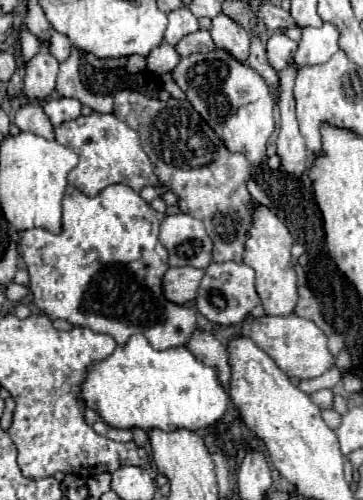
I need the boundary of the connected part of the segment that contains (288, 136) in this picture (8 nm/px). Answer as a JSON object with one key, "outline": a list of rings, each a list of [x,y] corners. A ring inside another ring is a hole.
{"outline":[[[290,62],[284,70],[278,72],[280,76],[280,94],[278,94],[278,108],[280,108],[280,132],[278,132],[278,154],[282,158],[282,170],[294,176],[302,176],[310,162],[310,152],[306,142],[298,130],[296,114],[294,114],[294,78],[296,66]]]}

